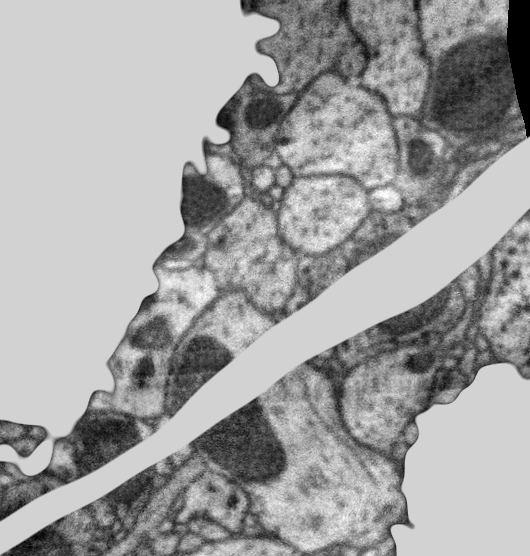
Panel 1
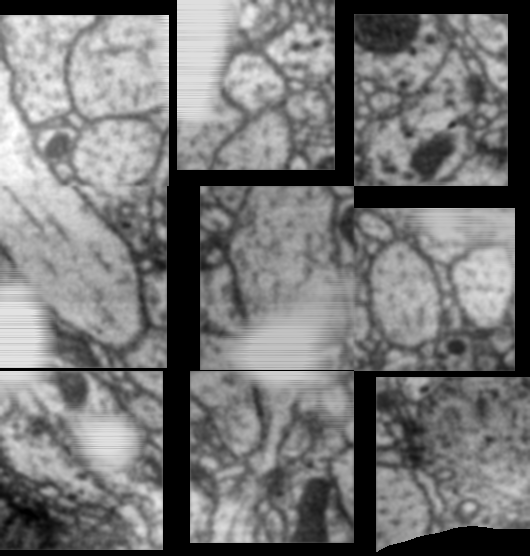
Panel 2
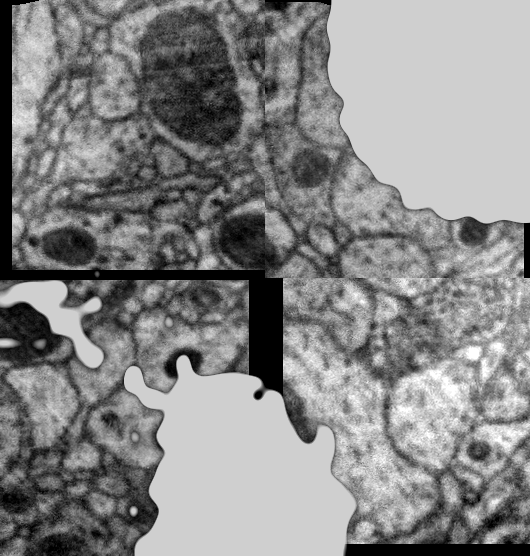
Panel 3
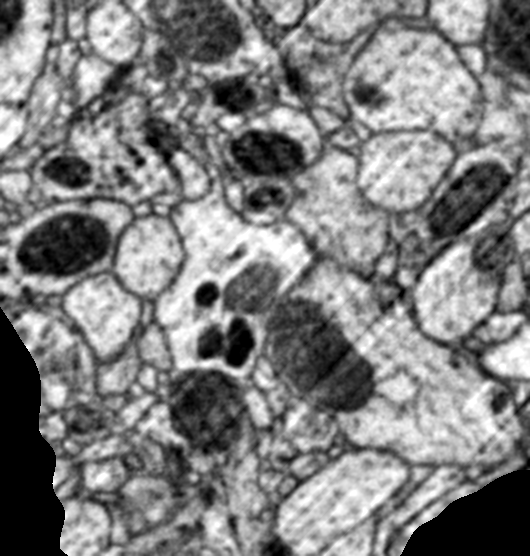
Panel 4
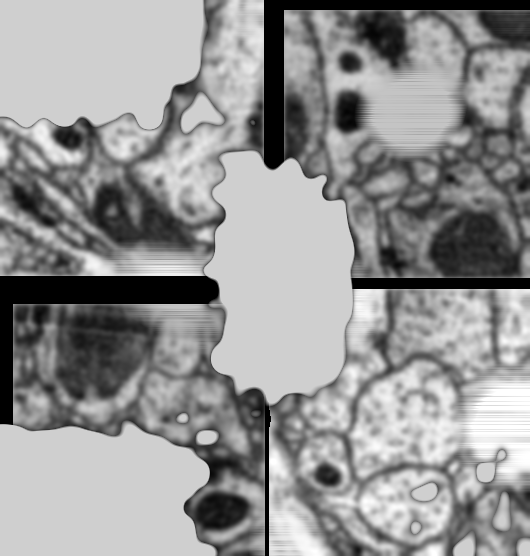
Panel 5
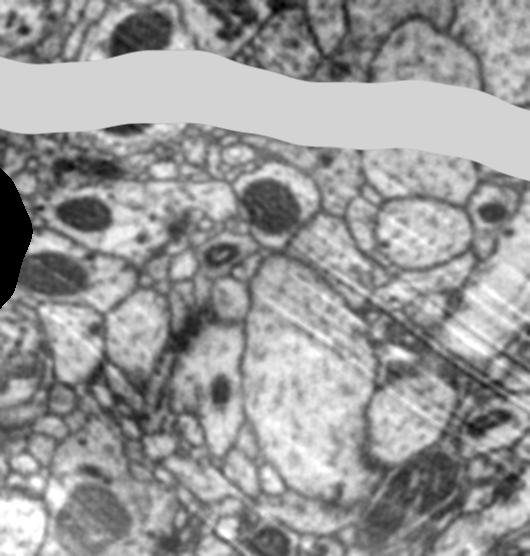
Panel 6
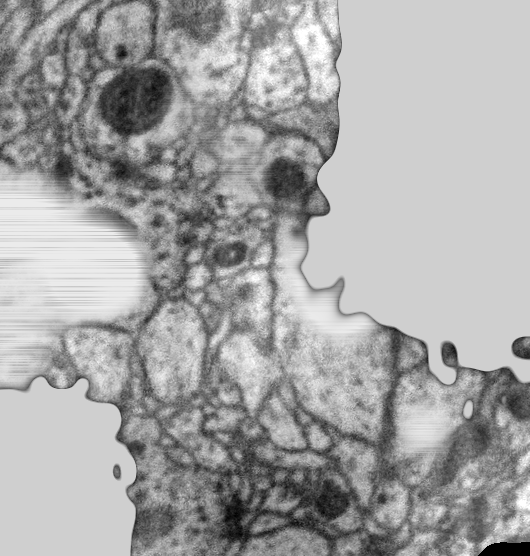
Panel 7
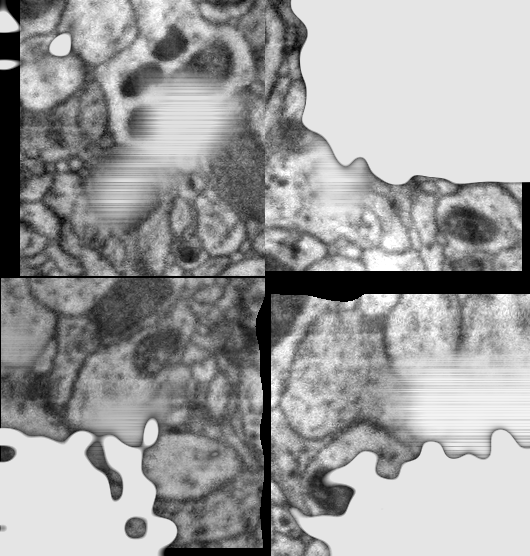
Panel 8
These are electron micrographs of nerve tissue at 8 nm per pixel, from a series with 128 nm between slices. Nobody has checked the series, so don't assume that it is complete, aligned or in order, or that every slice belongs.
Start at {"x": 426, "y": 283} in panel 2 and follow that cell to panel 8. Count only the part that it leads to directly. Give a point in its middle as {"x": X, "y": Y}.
{"x": 99, "y": 24}

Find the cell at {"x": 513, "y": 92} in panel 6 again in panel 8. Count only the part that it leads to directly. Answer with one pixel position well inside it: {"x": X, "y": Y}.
{"x": 423, "y": 332}

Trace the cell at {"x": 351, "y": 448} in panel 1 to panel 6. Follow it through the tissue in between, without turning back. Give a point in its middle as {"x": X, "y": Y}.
{"x": 311, "y": 376}

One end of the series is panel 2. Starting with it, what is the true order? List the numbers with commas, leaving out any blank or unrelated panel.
2, 7, 6, 5, 3, 1, 4, 8

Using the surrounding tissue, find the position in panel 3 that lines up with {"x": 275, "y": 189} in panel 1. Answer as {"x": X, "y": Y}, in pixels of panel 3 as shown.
{"x": 329, "y": 251}

